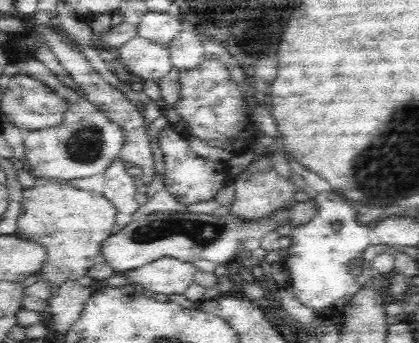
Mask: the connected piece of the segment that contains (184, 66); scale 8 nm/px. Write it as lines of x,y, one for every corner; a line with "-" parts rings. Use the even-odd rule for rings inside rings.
187,28
175,37
167,47
173,68
180,72
193,70
201,66
207,56
203,40
192,28

